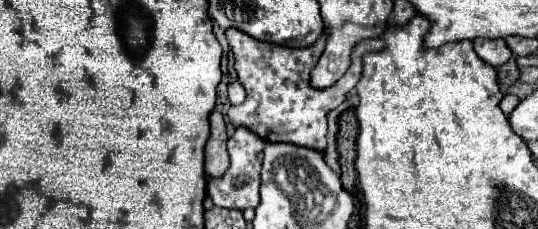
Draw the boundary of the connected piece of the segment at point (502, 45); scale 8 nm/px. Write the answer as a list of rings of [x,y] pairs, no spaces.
[[[475,39],[473,49],[485,63],[493,67],[507,63],[511,57],[511,51],[503,39]]]

